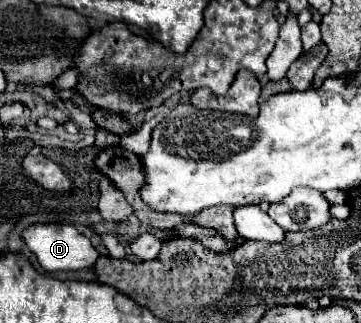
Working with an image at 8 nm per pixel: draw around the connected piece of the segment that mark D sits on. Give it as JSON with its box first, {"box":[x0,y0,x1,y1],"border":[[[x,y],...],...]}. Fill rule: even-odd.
{"box":[23,225,99,271],"border":[[[33,225],[23,233],[23,239],[27,243],[27,247],[31,249],[31,253],[37,257],[39,265],[45,271],[79,271],[79,269],[89,269],[99,253],[93,249],[91,241],[81,235],[73,225]]]}

